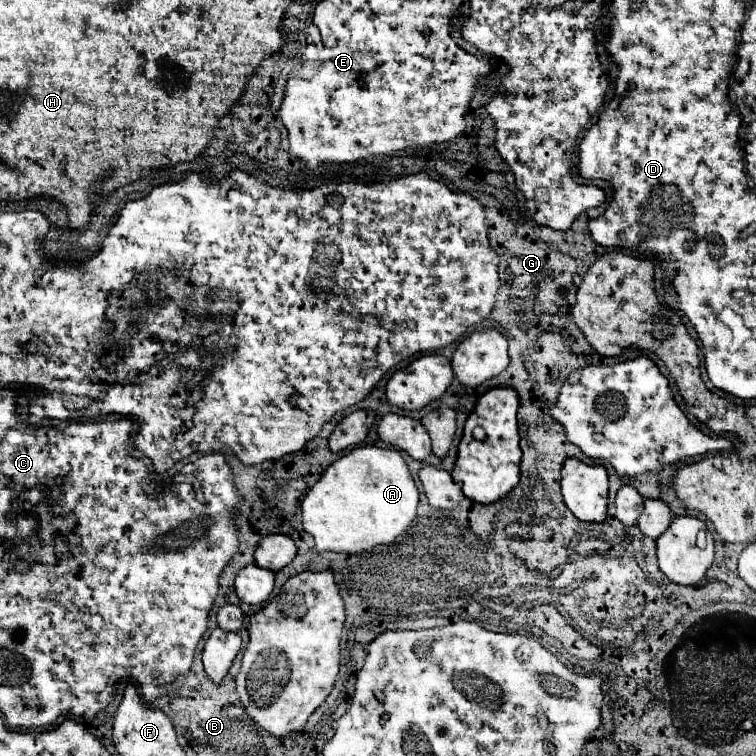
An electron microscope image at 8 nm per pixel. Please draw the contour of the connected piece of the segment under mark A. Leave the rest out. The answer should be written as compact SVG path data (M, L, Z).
M360 446L346 452L334 464L328 466L322 478L306 492L300 508L302 508L304 530L316 540L318 552L330 550L330 552L342 552L342 554L354 556L354 554L364 554L366 550L372 550L376 546L392 544L400 534L406 532L406 528L416 518L418 488L398 450L378 448L378 446Z

